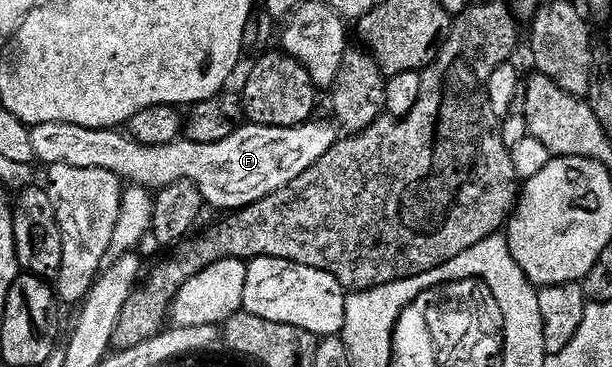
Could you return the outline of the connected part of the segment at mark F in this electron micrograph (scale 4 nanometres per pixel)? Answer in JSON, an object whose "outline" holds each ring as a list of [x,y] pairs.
{"outline":[[[311,121],[302,123],[299,127],[261,127],[250,123],[236,129],[232,137],[224,137],[224,141],[215,143],[179,141],[159,147],[140,145],[118,129],[101,131],[67,123],[36,123],[29,128],[29,132],[32,148],[35,149],[35,160],[39,164],[42,162],[47,168],[52,165],[76,165],[76,169],[108,169],[119,179],[147,189],[161,189],[181,179],[192,181],[196,189],[200,189],[203,204],[207,208],[215,207],[216,210],[222,211],[221,213],[239,211],[241,207],[247,207],[276,193],[276,189],[284,189],[284,185],[296,181],[300,173],[304,173],[312,164],[320,161],[320,157],[324,157],[324,153],[328,153],[328,149],[332,149],[332,145],[340,138],[339,128],[330,121],[329,123]]]}

